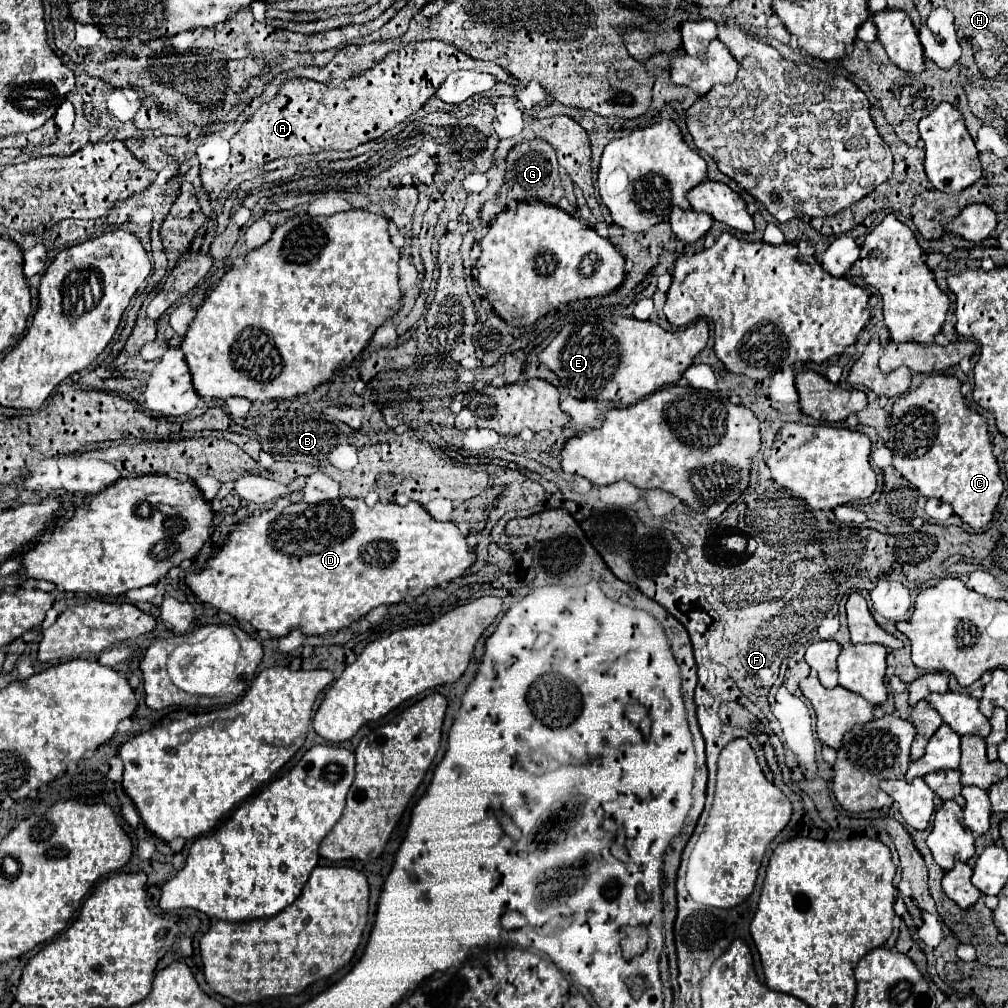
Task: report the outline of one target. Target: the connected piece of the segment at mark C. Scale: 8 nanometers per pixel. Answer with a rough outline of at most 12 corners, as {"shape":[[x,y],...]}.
{"shape":[[956,376],[894,400],[894,468],[978,530],[1004,490]]}

